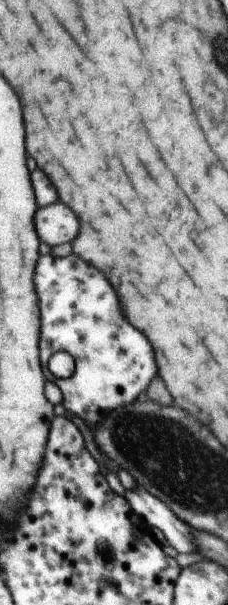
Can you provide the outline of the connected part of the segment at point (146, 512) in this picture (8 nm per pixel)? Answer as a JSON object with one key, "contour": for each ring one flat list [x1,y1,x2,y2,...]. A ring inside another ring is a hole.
{"contour":[[137,485,135,490,126,490,124,498,135,514,144,518,151,527,163,532,170,546,178,554,198,552,191,527,183,523,166,504,152,496,146,488]]}

